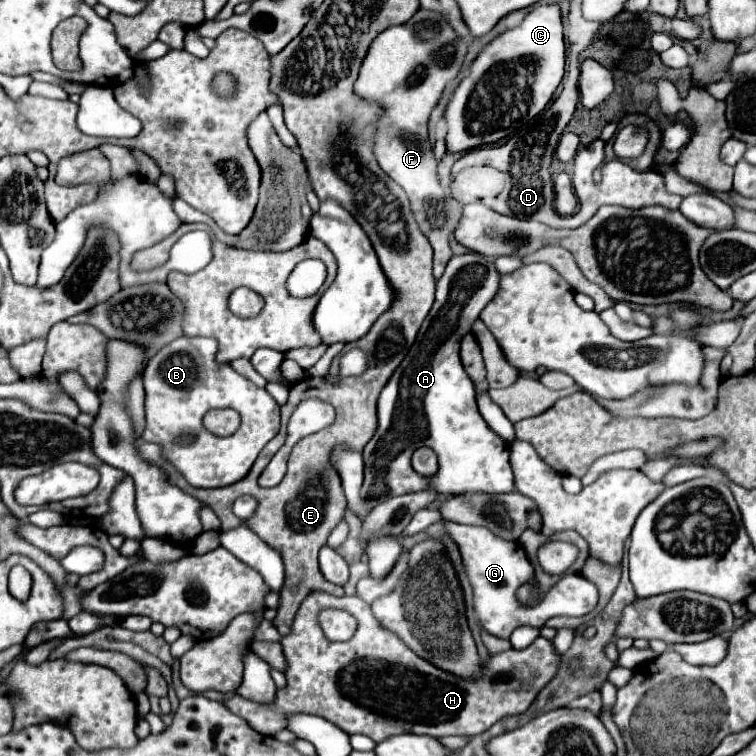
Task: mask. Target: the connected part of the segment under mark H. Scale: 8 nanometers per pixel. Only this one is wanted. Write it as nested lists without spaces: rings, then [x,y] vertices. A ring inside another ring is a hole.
[[[311,592],[293,622],[289,636],[281,640],[283,656],[287,660],[285,688],[277,690],[271,704],[257,704],[243,696],[235,696],[225,706],[245,718],[251,728],[261,734],[275,736],[287,726],[287,714],[321,716],[347,734],[365,734],[375,742],[397,734],[425,734],[441,736],[477,736],[491,728],[497,720],[523,714],[541,686],[555,676],[559,656],[553,642],[539,636],[525,650],[507,650],[491,656],[483,666],[479,680],[461,680],[433,664],[417,658],[393,632],[383,628],[367,602],[357,596],[331,596],[327,592]],[[325,608],[345,610],[357,620],[357,632],[347,642],[331,642],[325,638],[317,614]]]

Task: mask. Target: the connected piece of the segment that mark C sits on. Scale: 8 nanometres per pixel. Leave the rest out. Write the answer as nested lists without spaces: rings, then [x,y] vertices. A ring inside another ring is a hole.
[[[541,4],[531,10],[525,20],[511,30],[499,34],[471,64],[471,72],[467,78],[461,80],[459,88],[455,90],[449,106],[447,106],[447,150],[449,152],[463,152],[477,148],[481,144],[499,142],[529,122],[533,122],[545,106],[551,102],[557,86],[561,84],[565,74],[565,34],[563,34],[563,20],[561,8],[557,4]]]

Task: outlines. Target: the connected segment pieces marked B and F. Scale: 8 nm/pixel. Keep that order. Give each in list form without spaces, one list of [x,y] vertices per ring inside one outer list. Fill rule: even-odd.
[[[177,338],[169,342],[169,346],[163,346],[161,352],[157,352],[143,370],[143,386],[145,389],[145,416],[147,426],[141,438],[145,442],[155,442],[159,446],[165,446],[165,456],[173,466],[187,478],[187,482],[195,488],[219,488],[229,486],[245,478],[249,468],[253,466],[257,454],[263,450],[263,446],[277,434],[279,428],[279,406],[271,398],[271,394],[265,388],[257,388],[251,380],[237,374],[229,364],[221,364],[215,360],[217,354],[217,342],[213,338]],[[213,408],[233,408],[241,416],[241,426],[235,434],[227,438],[219,438],[203,428],[203,416]],[[183,436],[193,436],[193,442],[181,444],[179,440]]]
[[[419,10],[409,22],[387,28],[373,40],[363,60],[361,74],[355,82],[355,94],[385,106],[385,116],[379,122],[379,132],[375,138],[375,156],[381,170],[391,176],[411,200],[419,228],[435,250],[435,278],[441,278],[449,258],[453,256],[449,236],[455,232],[461,220],[463,204],[445,194],[439,184],[437,160],[427,140],[427,122],[443,94],[443,88],[459,74],[467,46],[469,44],[455,34],[443,14]]]

